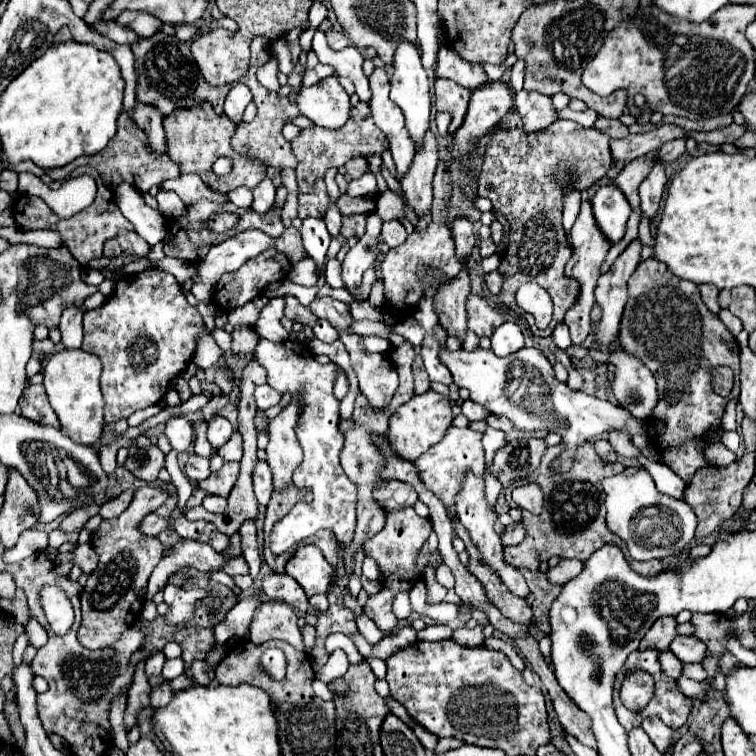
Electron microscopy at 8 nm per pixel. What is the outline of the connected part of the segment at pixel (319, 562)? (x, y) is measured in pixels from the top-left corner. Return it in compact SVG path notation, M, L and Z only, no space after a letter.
M305 544L299 546L291 556L291 560L287 562L287 574L295 578L309 596L313 596L327 592L335 568L329 566L329 562L323 558L317 546Z

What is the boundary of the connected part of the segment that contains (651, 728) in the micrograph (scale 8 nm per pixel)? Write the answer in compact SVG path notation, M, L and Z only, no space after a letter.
M647 718L647 722L643 722L641 728L647 732L647 736L651 738L651 742L655 744L655 748L661 754L667 754L669 752L669 748L671 748L671 736L673 736L673 730L669 726L665 726L659 720Z

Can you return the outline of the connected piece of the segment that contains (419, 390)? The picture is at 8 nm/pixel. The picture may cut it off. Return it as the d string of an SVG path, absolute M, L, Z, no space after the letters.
M415 356L413 360L413 376L415 376L415 394L423 394L429 390L429 378L427 372L423 370L423 360Z

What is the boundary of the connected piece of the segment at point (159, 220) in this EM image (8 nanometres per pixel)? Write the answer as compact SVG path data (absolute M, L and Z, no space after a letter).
M119 184L113 192L119 210L135 226L137 234L145 238L151 246L163 242L163 238L168 233L164 216L145 204L143 198L131 198L133 186Z

